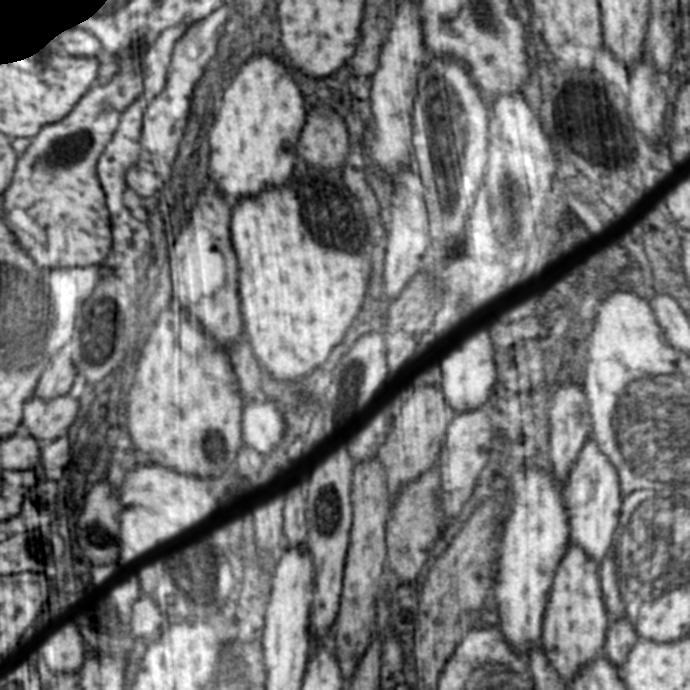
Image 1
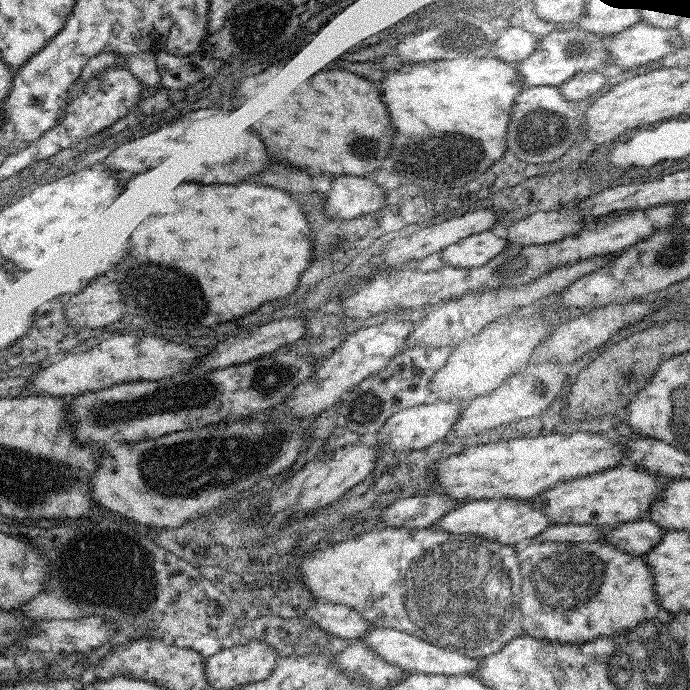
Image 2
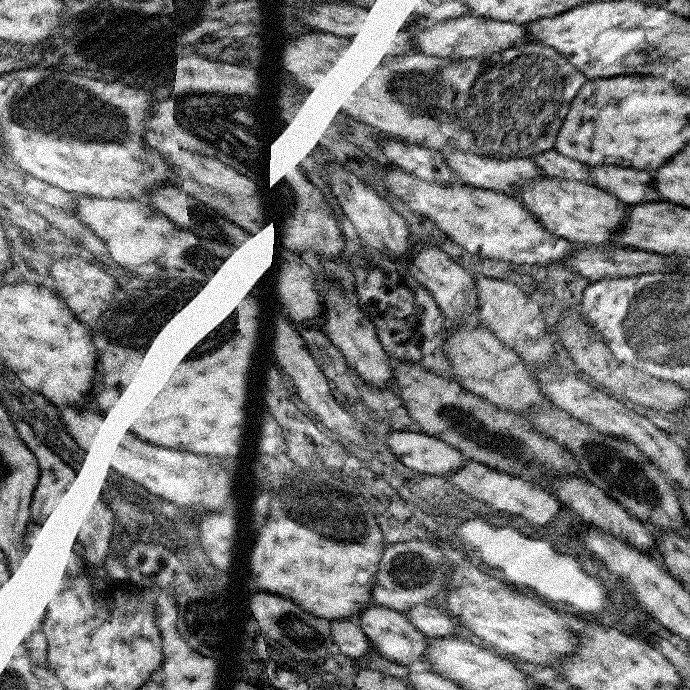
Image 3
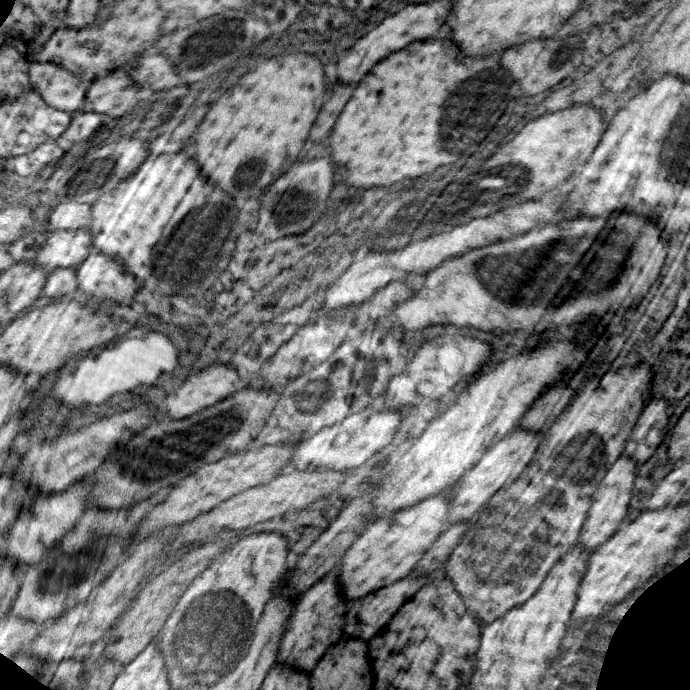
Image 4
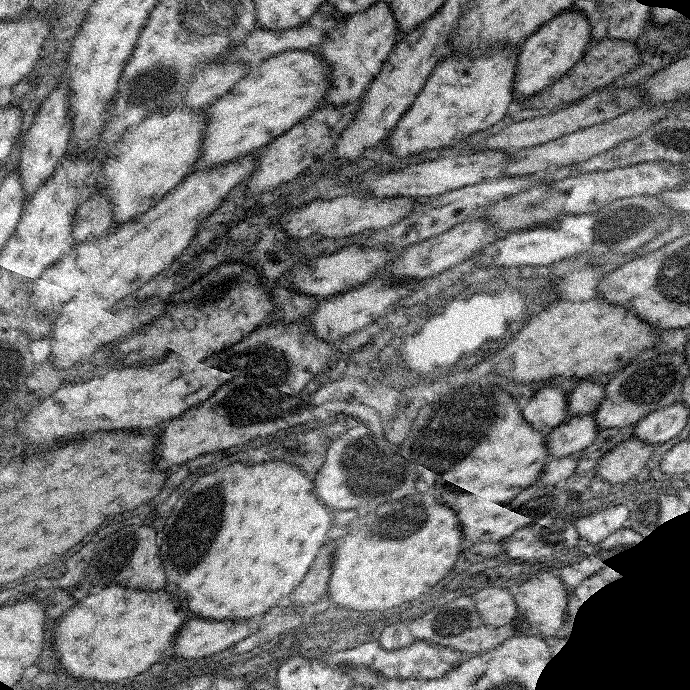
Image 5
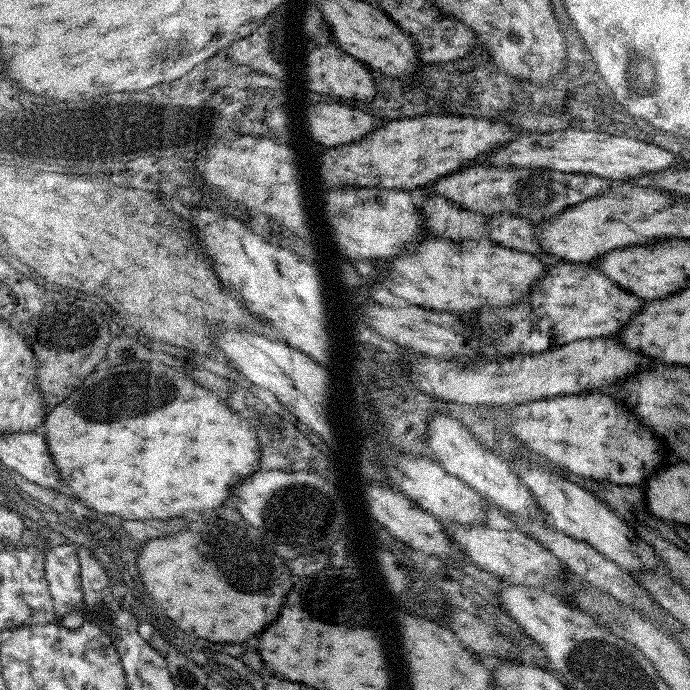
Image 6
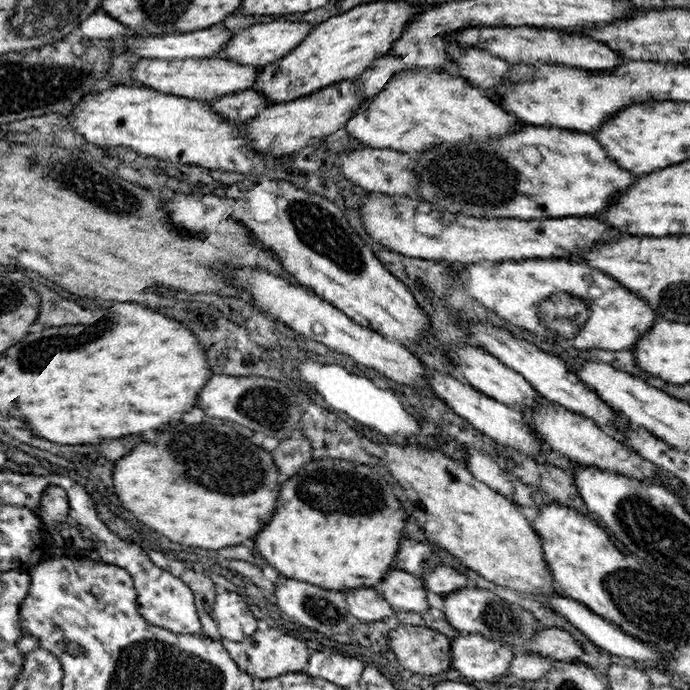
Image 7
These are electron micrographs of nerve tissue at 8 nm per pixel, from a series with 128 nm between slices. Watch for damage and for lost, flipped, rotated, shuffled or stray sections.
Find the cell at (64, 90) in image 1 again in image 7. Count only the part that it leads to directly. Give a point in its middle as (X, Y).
(138, 689)

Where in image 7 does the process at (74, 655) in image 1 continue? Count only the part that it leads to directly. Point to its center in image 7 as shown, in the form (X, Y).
(478, 660)

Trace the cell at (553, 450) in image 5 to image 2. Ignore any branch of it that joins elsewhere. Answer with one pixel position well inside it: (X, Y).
(557, 57)

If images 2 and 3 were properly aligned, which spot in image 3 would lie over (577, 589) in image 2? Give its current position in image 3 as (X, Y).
(616, 129)

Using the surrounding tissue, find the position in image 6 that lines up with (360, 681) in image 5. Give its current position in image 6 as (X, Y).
(96, 620)

